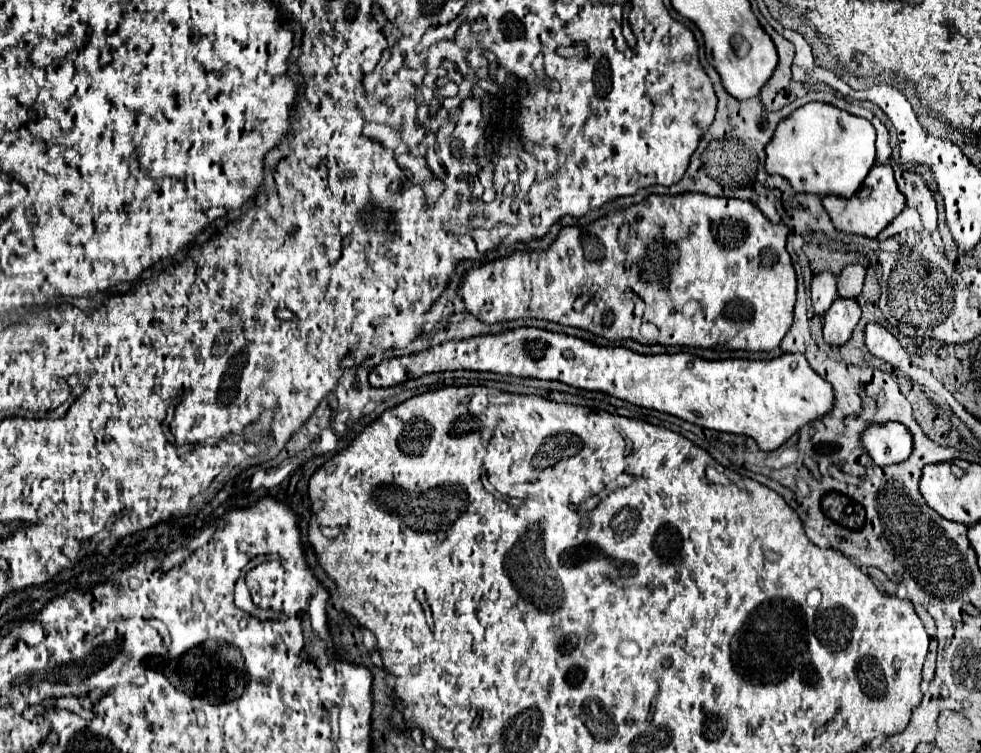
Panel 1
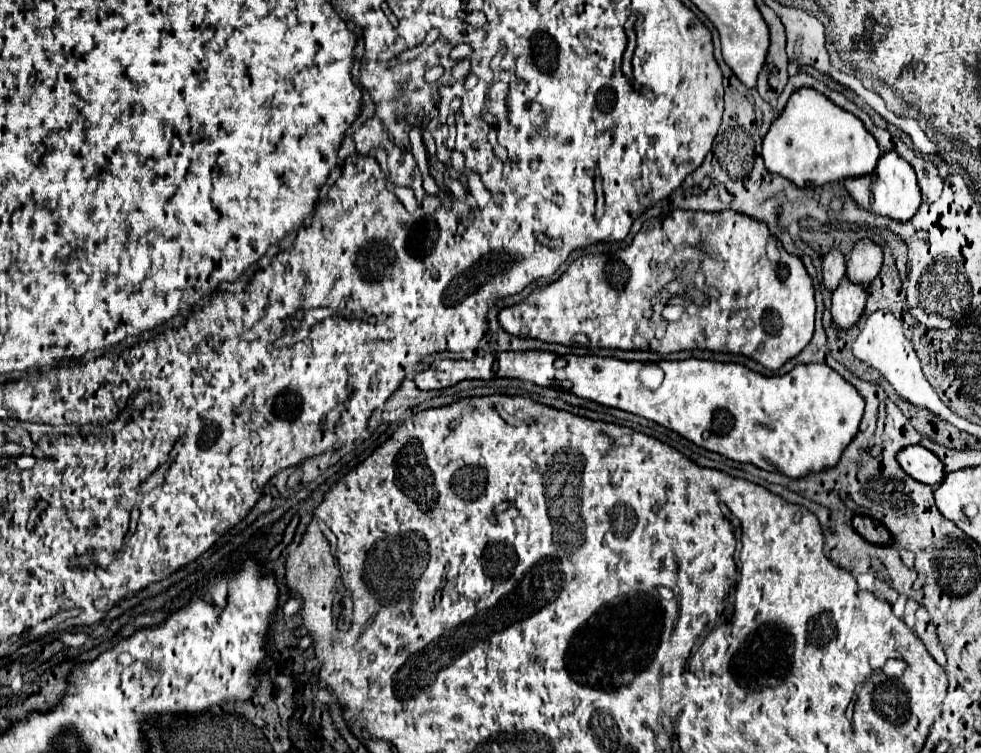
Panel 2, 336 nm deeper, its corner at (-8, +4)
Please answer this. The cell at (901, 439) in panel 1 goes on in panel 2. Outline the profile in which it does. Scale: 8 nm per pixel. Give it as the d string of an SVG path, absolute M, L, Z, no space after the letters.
M920 444L908 446L906 450L898 452L898 464L902 470L914 478L920 484L936 486L944 480L944 464L940 462L938 456L934 456L930 450L926 450Z

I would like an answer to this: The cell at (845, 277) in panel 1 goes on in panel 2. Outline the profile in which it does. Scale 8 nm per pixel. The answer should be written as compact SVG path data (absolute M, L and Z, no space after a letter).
M860 240L854 244L848 258L846 276L862 286L868 286L882 268L882 248L872 240Z

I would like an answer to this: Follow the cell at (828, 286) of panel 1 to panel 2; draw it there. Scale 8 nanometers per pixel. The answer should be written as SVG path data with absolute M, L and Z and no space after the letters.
M830 250L828 254L824 254L824 258L822 258L822 280L824 280L826 288L836 290L836 286L844 278L844 272L846 272L846 260L844 260L840 250Z

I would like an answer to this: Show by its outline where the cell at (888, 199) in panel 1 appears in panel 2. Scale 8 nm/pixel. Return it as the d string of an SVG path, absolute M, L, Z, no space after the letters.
M884 152L872 174L860 176L860 178L848 178L844 186L850 192L850 196L858 202L858 206L862 206L864 210L870 210L874 214L888 216L900 222L908 222L918 212L920 200L922 200L914 168L910 168L908 162L898 158L898 154L894 152Z

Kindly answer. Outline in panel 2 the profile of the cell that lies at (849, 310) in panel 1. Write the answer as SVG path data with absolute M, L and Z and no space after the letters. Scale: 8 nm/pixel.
M842 278L840 286L832 292L832 318L840 328L852 328L860 318L866 304L866 290L860 284Z

